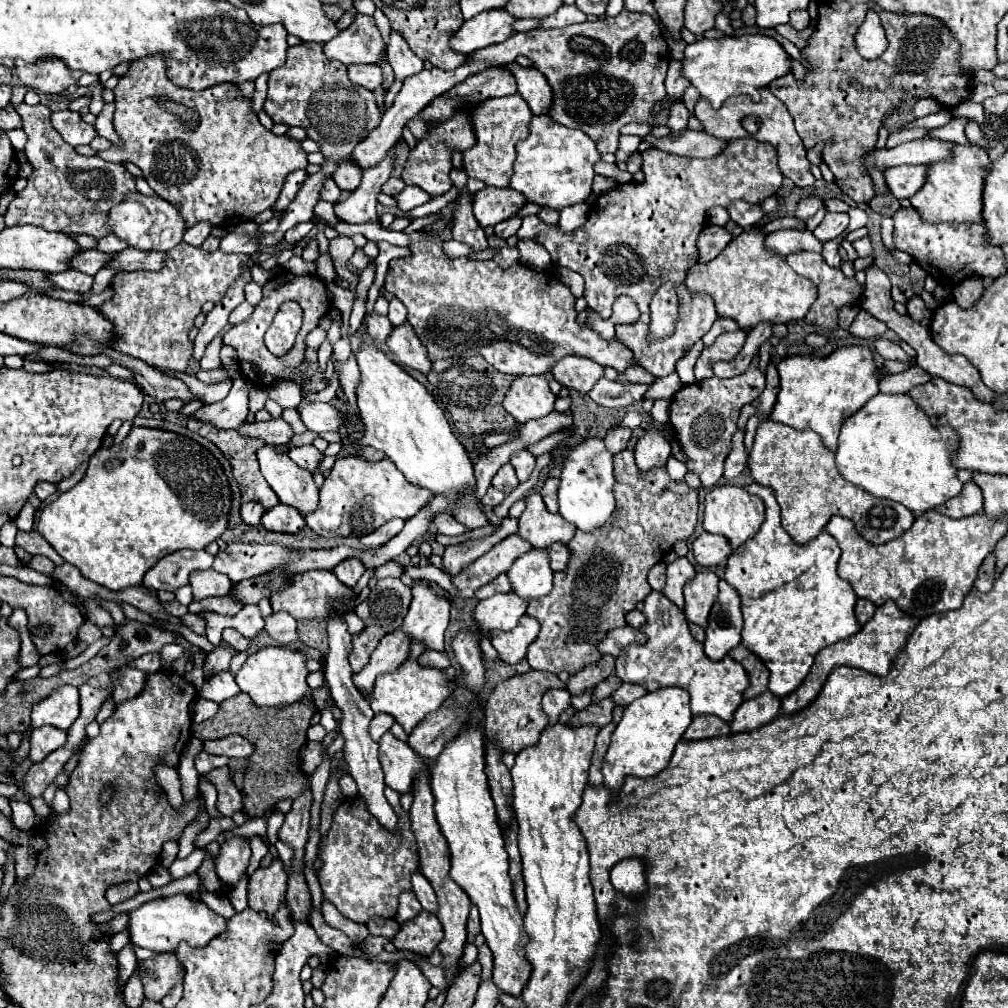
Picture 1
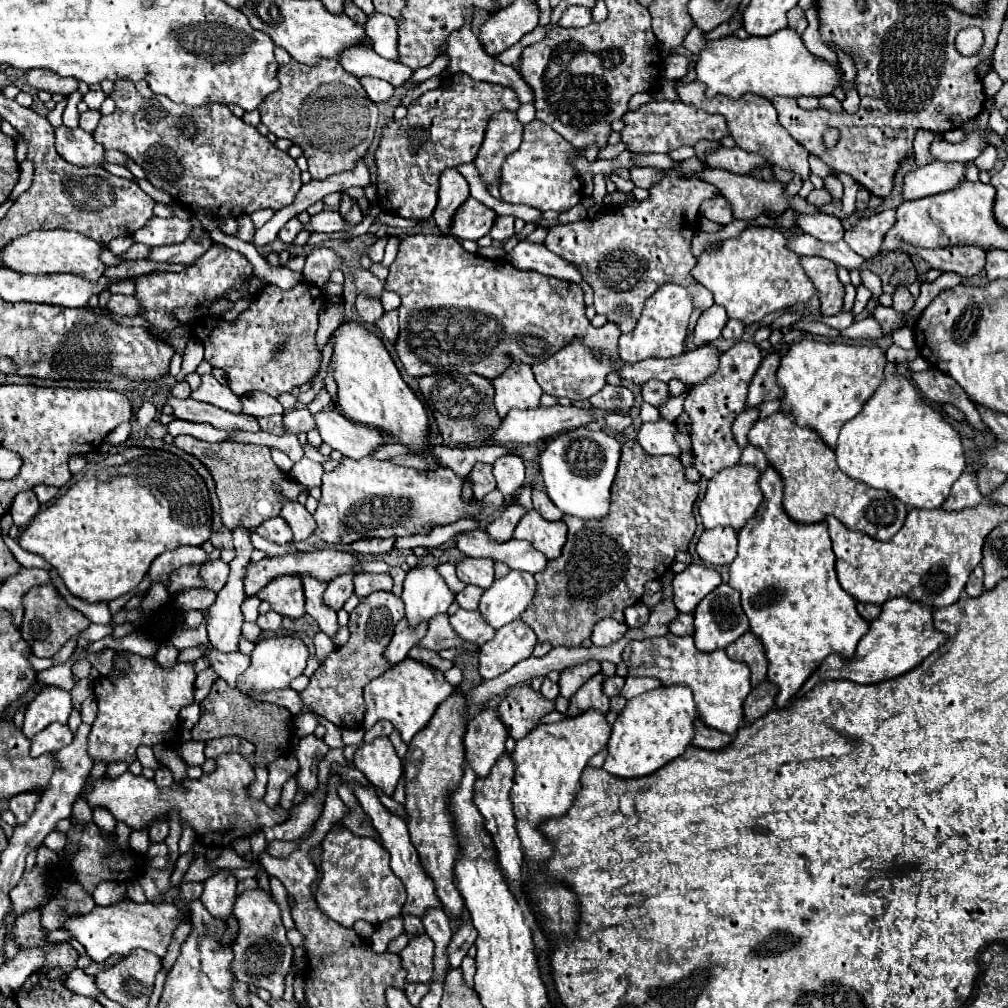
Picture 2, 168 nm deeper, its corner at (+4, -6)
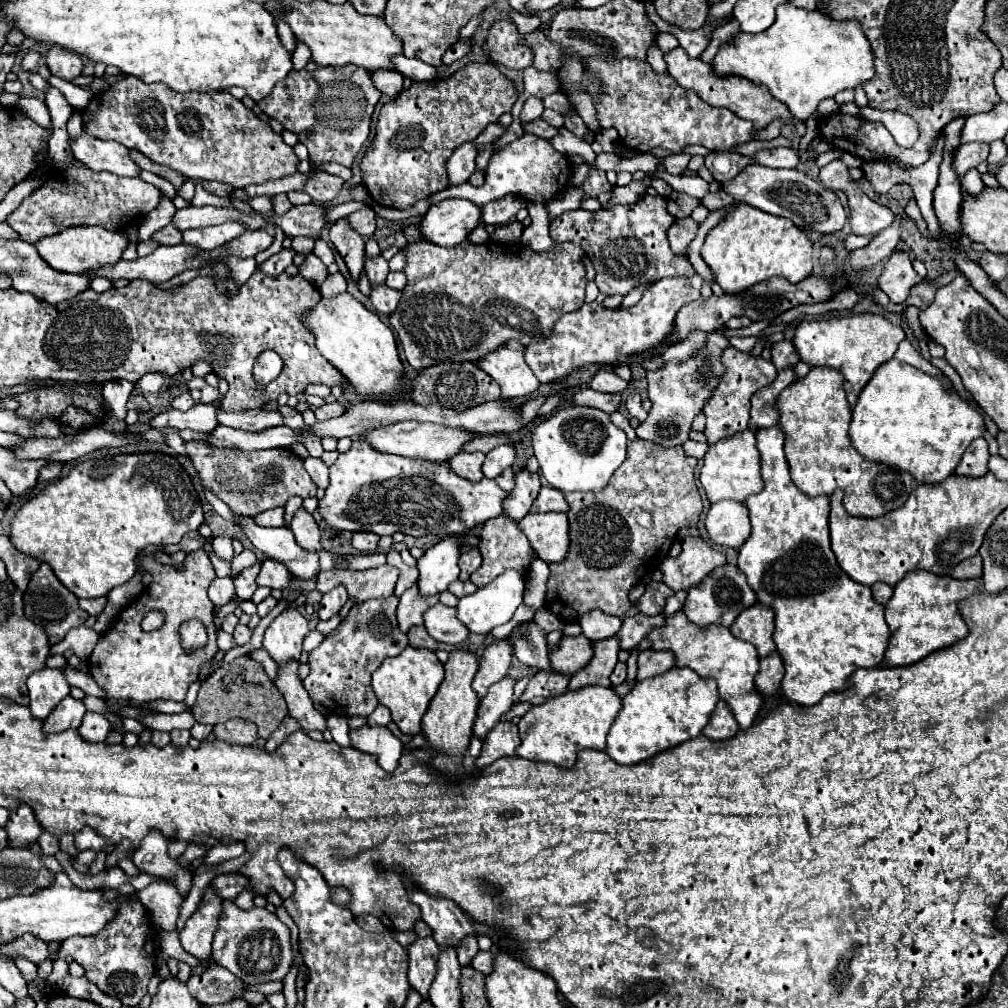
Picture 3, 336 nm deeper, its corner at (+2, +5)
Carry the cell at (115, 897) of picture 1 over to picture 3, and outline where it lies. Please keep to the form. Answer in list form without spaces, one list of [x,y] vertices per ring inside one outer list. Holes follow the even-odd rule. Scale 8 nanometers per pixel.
[[[24,934],[24,936],[16,938],[14,942],[6,944],[6,954],[10,954],[10,958],[20,954],[20,956],[26,956],[28,960],[32,960],[34,964],[40,964],[46,960],[48,948],[46,948],[46,942],[42,942],[34,934]]]

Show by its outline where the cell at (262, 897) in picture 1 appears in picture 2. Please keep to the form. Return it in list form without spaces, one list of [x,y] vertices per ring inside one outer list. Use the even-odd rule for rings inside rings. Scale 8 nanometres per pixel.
[[[246,891],[236,899],[234,917],[238,921],[238,935],[232,943],[232,971],[236,973],[236,979],[250,987],[262,987],[270,991],[272,999],[282,999],[284,977],[292,965],[292,945],[286,939],[286,927],[282,925],[276,901],[268,891]]]

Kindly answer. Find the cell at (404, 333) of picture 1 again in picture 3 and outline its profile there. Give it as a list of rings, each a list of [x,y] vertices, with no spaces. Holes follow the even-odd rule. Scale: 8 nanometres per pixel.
[[[386,284],[384,286],[376,286],[372,292],[370,292],[370,302],[374,306],[376,312],[388,316],[396,310],[398,306],[398,300],[400,300],[400,292],[398,290],[390,290]]]

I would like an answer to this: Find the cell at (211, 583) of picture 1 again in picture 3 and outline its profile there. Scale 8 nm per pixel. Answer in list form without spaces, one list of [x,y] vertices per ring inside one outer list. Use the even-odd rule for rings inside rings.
[[[218,536],[212,540],[212,546],[214,546],[214,552],[218,558],[230,562],[234,558],[234,550],[232,550],[232,540],[228,536]]]

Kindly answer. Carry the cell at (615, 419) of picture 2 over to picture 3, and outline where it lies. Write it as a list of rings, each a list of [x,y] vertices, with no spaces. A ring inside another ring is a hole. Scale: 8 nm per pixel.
[[[630,394],[630,396],[626,398],[624,406],[626,406],[628,414],[630,414],[630,416],[634,416],[634,418],[638,418],[640,422],[648,416],[648,414],[642,410],[642,404],[640,404],[640,394]]]

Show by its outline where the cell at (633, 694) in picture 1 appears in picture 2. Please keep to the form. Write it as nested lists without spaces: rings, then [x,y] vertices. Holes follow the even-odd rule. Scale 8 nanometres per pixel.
[[[626,677],[626,685],[624,685],[620,695],[624,695],[626,699],[632,699],[632,697],[642,695],[646,691],[652,691],[652,689],[656,689],[660,685],[662,683],[658,683],[656,677]]]

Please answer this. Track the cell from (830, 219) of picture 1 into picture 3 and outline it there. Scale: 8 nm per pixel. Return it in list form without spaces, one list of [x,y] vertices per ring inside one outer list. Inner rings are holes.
[[[758,164],[746,166],[734,180],[724,182],[722,190],[728,192],[736,202],[750,204],[762,212],[790,218],[802,230],[818,230],[822,234],[832,234],[842,230],[846,222],[846,212],[836,196],[836,192],[822,188],[816,180],[808,178],[800,170],[774,170]]]

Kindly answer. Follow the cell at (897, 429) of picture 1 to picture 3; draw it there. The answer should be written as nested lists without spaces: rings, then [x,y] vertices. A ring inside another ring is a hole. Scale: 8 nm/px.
[[[896,358],[884,362],[872,376],[872,380],[864,386],[858,396],[858,404],[852,412],[850,422],[850,442],[858,450],[860,456],[882,462],[888,466],[896,466],[908,472],[918,484],[940,484],[950,474],[954,474],[964,450],[970,446],[974,438],[978,438],[984,430],[982,416],[970,408],[956,390],[948,392],[940,380],[930,378],[922,370],[900,362]]]

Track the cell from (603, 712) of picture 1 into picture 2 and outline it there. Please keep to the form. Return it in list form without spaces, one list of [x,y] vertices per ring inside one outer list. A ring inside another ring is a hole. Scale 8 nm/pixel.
[[[602,671],[596,673],[596,677],[590,677],[588,683],[584,683],[572,697],[570,697],[570,707],[568,707],[568,717],[574,717],[586,709],[600,709],[602,713],[608,713],[610,709],[610,699],[602,693],[602,683],[604,675]]]

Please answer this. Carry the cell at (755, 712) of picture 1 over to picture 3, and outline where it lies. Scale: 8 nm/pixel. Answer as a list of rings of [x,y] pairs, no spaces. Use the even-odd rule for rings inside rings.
[[[774,652],[774,654],[760,660],[760,670],[758,670],[756,680],[754,680],[756,690],[760,694],[766,694],[766,696],[770,696],[772,692],[776,694],[782,678],[784,678],[784,666],[782,666],[780,656]]]

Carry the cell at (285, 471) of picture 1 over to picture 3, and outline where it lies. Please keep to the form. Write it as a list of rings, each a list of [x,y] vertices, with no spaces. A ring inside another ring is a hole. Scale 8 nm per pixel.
[[[302,506],[296,510],[292,522],[290,522],[290,530],[294,532],[294,536],[298,538],[298,544],[310,552],[320,550],[320,530],[318,524],[314,520],[314,516],[310,512],[306,512]]]

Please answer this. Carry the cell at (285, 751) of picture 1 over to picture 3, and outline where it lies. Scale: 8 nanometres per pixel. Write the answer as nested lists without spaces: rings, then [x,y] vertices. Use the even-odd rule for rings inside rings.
[[[240,656],[240,658],[234,658],[230,664],[222,666],[220,670],[216,670],[210,678],[202,682],[198,700],[192,706],[192,714],[196,722],[210,724],[210,726],[228,722],[232,718],[244,718],[258,726],[258,736],[262,740],[268,740],[270,734],[278,728],[278,724],[288,714],[288,708],[282,692],[266,676],[262,664],[254,662],[248,656]]]

